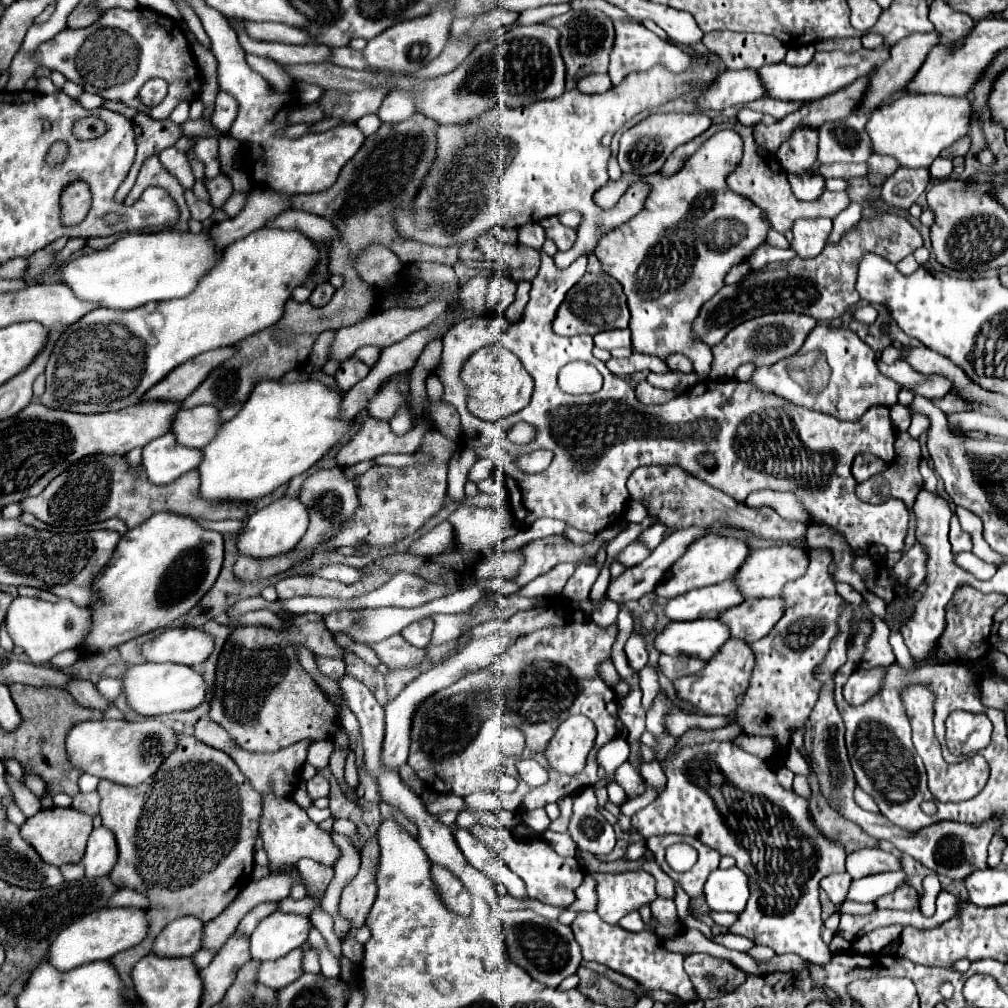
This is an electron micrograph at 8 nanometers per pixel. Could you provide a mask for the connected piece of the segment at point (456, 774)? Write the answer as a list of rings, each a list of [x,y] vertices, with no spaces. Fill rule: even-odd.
[[[570,620],[564,628],[542,628],[532,634],[522,636],[506,654],[500,656],[496,664],[486,670],[468,674],[454,682],[452,686],[428,696],[414,712],[414,722],[410,728],[410,754],[408,766],[418,774],[428,788],[434,788],[438,794],[456,794],[464,796],[460,788],[460,778],[468,774],[468,760],[472,760],[472,744],[478,736],[478,704],[484,700],[496,702],[502,706],[510,726],[522,730],[526,746],[522,758],[532,758],[540,766],[548,768],[548,784],[530,790],[528,784],[518,780],[518,788],[510,794],[502,794],[502,806],[514,814],[526,810],[544,808],[550,802],[558,802],[564,796],[570,796],[574,790],[574,780],[578,776],[566,776],[554,772],[544,756],[546,746],[556,734],[560,722],[572,714],[588,716],[598,730],[594,750],[588,754],[586,770],[580,774],[580,788],[590,786],[598,780],[596,772],[596,752],[608,740],[614,738],[616,720],[618,720],[618,698],[612,688],[606,692],[606,684],[600,680],[596,668],[602,660],[610,658],[610,648],[616,638],[616,626],[602,630],[592,620],[574,622]]]

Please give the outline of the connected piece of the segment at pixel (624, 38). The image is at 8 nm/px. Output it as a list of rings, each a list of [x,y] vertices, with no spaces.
[[[614,20],[614,44],[612,44],[612,52],[610,52],[610,66],[608,66],[608,74],[610,80],[614,84],[622,82],[624,76],[634,74],[634,72],[646,72],[656,64],[666,66],[672,72],[680,72],[682,68],[686,68],[690,64],[688,54],[678,48],[676,44],[668,42],[668,40],[660,40],[656,34],[652,34],[644,24],[634,22],[634,20]]]

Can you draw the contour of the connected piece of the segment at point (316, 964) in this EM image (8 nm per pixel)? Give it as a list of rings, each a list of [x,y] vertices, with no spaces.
[[[310,948],[310,950],[306,950],[306,954],[304,954],[304,958],[302,958],[302,968],[304,968],[304,972],[310,972],[310,974],[314,974],[314,972],[320,972],[320,956],[318,956],[320,952],[316,950],[316,948]]]

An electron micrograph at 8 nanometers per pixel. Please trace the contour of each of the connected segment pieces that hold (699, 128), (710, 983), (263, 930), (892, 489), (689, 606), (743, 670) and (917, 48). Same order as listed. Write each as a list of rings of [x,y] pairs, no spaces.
[[[674,112],[674,114],[652,114],[650,118],[642,120],[640,124],[636,124],[634,128],[626,130],[620,138],[620,152],[618,152],[618,164],[622,168],[622,172],[636,172],[640,176],[648,176],[654,174],[662,168],[664,160],[668,158],[668,154],[678,148],[684,142],[690,142],[692,138],[700,136],[708,126],[710,126],[710,118],[702,112],[692,112],[692,114],[684,114],[684,112]]]
[[[690,954],[684,960],[684,970],[688,972],[698,998],[728,994],[746,978],[732,962],[710,954]]]
[[[280,914],[266,916],[250,936],[252,960],[278,960],[290,950],[298,948],[310,932],[310,918],[302,914]]]
[[[898,432],[894,462],[884,472],[880,472],[880,474],[872,476],[870,480],[858,484],[856,486],[856,496],[862,502],[868,502],[868,504],[880,504],[880,502],[886,502],[888,498],[898,498],[898,500],[906,502],[906,508],[910,510],[918,490],[923,487],[922,474],[920,474],[920,460],[922,460],[922,454],[918,440],[910,438],[908,432]]]
[[[726,580],[714,586],[704,586],[692,590],[690,594],[682,594],[678,598],[668,600],[666,618],[670,620],[700,620],[700,618],[716,618],[722,610],[742,602],[744,598],[738,594],[734,582]]]
[[[730,638],[706,662],[706,666],[698,674],[676,678],[672,684],[674,684],[678,700],[688,702],[698,712],[702,712],[702,714],[730,714],[734,710],[734,706],[738,706],[738,702],[742,702],[752,666],[754,666],[754,656],[750,654],[748,644]]]
[[[932,30],[932,32],[914,32],[914,34],[908,34],[906,38],[902,38],[898,44],[890,46],[890,58],[876,68],[876,72],[872,74],[872,80],[870,80],[870,88],[862,100],[862,106],[860,106],[860,112],[864,110],[874,110],[874,106],[878,106],[878,102],[884,102],[886,98],[890,98],[892,94],[900,92],[902,86],[910,80],[910,76],[914,76],[918,72],[918,66],[922,66],[922,62],[926,60],[928,56],[928,50],[932,50],[934,44],[940,42],[940,34],[938,30]]]

